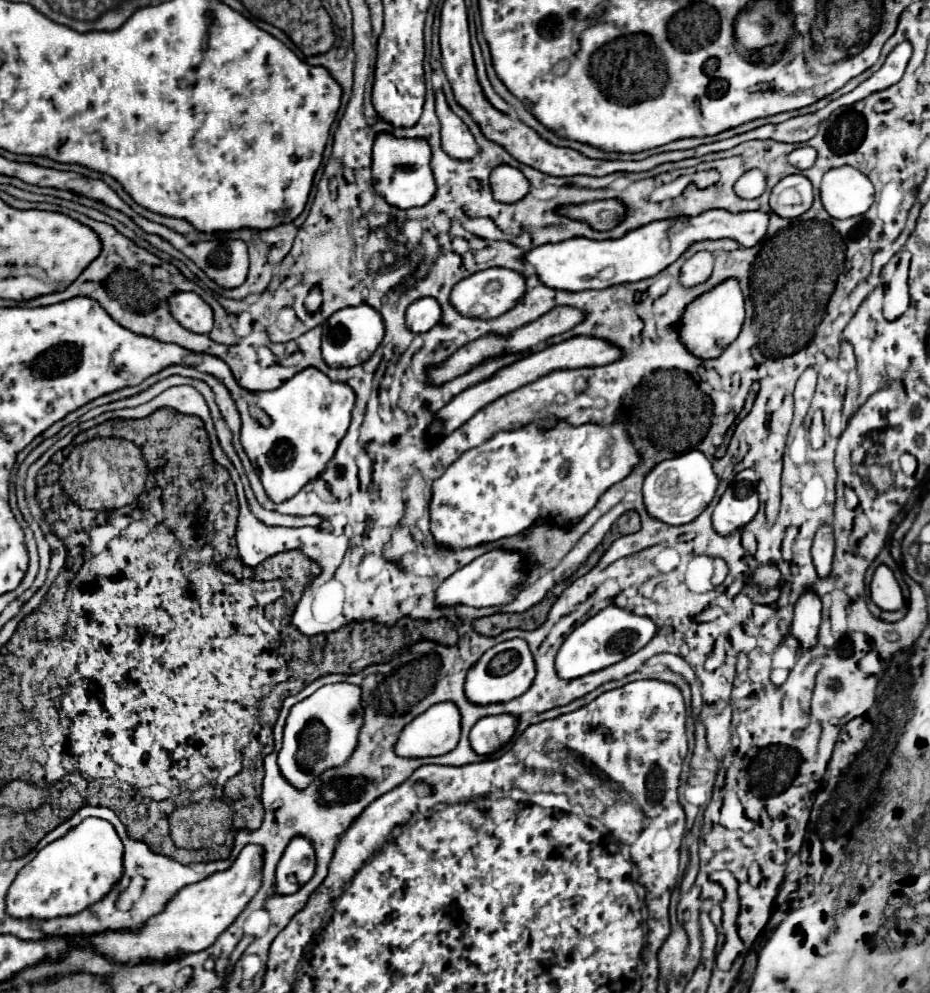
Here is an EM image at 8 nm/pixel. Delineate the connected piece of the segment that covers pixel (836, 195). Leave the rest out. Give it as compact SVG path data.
M849 165L827 171L821 181L823 207L835 219L863 215L875 201L873 193L873 183Z

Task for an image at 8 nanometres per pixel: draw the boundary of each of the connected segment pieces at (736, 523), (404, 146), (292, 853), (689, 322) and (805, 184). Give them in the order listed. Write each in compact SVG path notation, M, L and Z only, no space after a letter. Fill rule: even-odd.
M745 469L737 475L739 479L733 481L723 497L719 499L711 523L715 533L719 535L731 535L743 525L747 525L757 509L759 509L759 499L757 499L757 475L751 469Z
M379 133L373 143L373 165L371 175L375 181L375 191L393 207L411 209L421 207L435 195L435 179L431 171L431 147L425 139L405 139L391 133Z
M295 837L275 873L275 893L277 895L291 895L299 891L315 873L315 851L313 845L305 837Z
M725 279L713 289L695 297L683 311L681 321L675 325L679 331L679 339L685 349L699 359L715 359L737 339L745 321L743 309L743 291L737 279Z
M789 175L773 187L769 203L779 217L787 217L787 219L799 217L813 203L813 187L807 177Z

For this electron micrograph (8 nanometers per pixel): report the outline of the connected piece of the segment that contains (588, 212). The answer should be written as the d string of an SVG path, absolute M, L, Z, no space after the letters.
M599 199L579 205L559 205L555 213L573 221L587 223L595 231L609 231L625 219L627 207L619 199Z

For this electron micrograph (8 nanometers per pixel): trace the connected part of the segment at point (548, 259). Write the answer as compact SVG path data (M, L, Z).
M705 211L695 219L653 221L625 233L625 237L621 239L591 241L585 237L575 237L561 243L545 243L529 249L523 255L523 261L535 267L537 277L545 287L563 291L607 289L611 285L633 283L657 275L665 267L669 267L681 253L685 253L691 243L703 239L711 239L711 211Z

